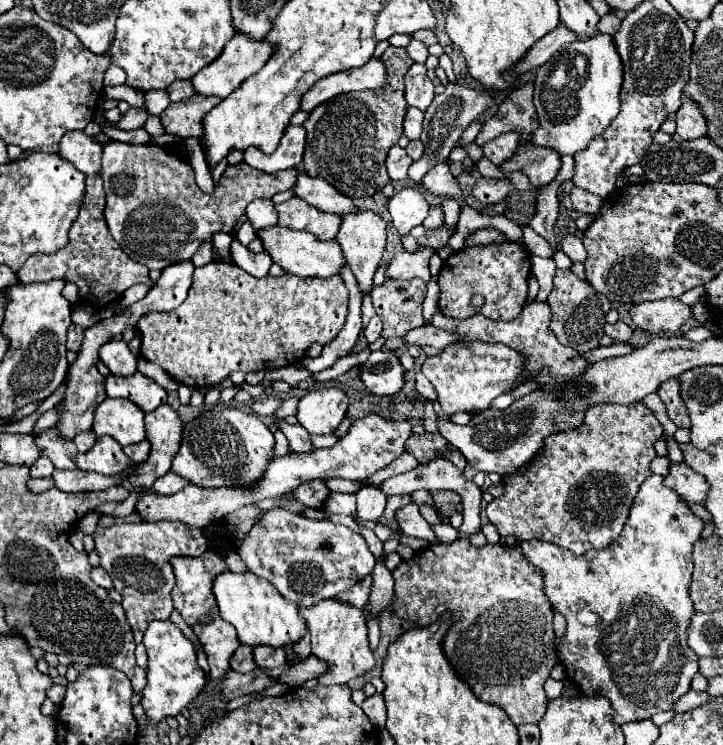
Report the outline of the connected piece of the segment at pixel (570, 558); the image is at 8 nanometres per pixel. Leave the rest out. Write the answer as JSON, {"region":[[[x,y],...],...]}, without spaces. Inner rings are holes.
{"region":[[[649,475],[629,509],[627,523],[621,535],[605,549],[591,549],[585,555],[573,555],[557,545],[545,541],[523,541],[525,557],[543,571],[545,595],[553,609],[567,619],[567,633],[559,647],[559,659],[565,675],[585,697],[603,695],[611,701],[617,725],[629,721],[651,719],[659,711],[669,711],[673,703],[691,687],[693,675],[699,671],[697,655],[685,643],[685,629],[693,603],[689,599],[691,583],[691,551],[693,543],[703,531],[703,521],[691,513],[687,503],[669,487],[663,485],[661,475]],[[579,613],[591,615],[581,619]]]}

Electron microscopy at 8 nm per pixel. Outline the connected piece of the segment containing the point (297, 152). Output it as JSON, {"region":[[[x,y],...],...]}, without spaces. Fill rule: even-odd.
{"region":[[[289,125],[273,155],[265,157],[263,151],[249,149],[245,151],[245,163],[263,173],[275,173],[289,167],[299,167],[303,161],[303,149],[305,149],[303,125]]]}

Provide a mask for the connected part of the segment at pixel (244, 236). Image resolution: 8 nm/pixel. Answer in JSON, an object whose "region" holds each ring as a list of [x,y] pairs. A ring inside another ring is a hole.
{"region":[[[245,221],[245,223],[237,229],[237,239],[239,239],[243,245],[249,245],[249,243],[255,239],[255,229],[253,229],[251,221]]]}

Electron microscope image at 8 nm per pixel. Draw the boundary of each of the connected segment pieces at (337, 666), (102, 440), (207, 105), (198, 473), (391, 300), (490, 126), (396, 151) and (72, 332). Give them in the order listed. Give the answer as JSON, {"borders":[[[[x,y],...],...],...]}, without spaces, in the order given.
{"borders":[[[[325,599],[315,607],[301,611],[301,617],[305,619],[311,635],[311,655],[329,667],[323,675],[319,675],[319,685],[349,683],[351,679],[367,675],[375,669],[375,657],[369,651],[367,623],[361,609],[355,609],[335,599]]],[[[99,437],[93,449],[85,455],[77,455],[77,467],[83,471],[95,471],[101,475],[119,475],[131,465],[131,459],[123,453],[123,447],[111,437]]],[[[193,95],[185,101],[171,103],[161,115],[161,123],[165,133],[189,139],[201,135],[201,119],[219,103],[219,99],[205,99],[199,95]]],[[[215,407],[185,425],[183,443],[171,469],[197,487],[249,487],[275,459],[273,447],[275,437],[263,419],[231,407]]],[[[387,279],[385,283],[371,291],[375,311],[383,321],[383,337],[387,337],[387,339],[389,337],[404,337],[411,329],[423,325],[422,304],[425,293],[427,293],[427,287],[421,279],[409,279],[409,281]]],[[[525,83],[521,89],[513,91],[499,107],[493,119],[489,119],[481,133],[475,139],[475,145],[483,147],[487,141],[503,135],[503,133],[519,133],[521,137],[529,137],[537,129],[537,113],[531,101],[533,83]]],[[[395,145],[389,153],[387,153],[387,171],[389,177],[393,181],[403,181],[407,177],[407,169],[413,163],[413,159],[409,159],[409,155],[405,153],[405,149],[401,149],[399,145]]],[[[69,325],[69,329],[67,329],[67,349],[69,351],[79,353],[81,343],[83,343],[83,333],[85,333],[85,327],[81,327],[81,325]]]]}

